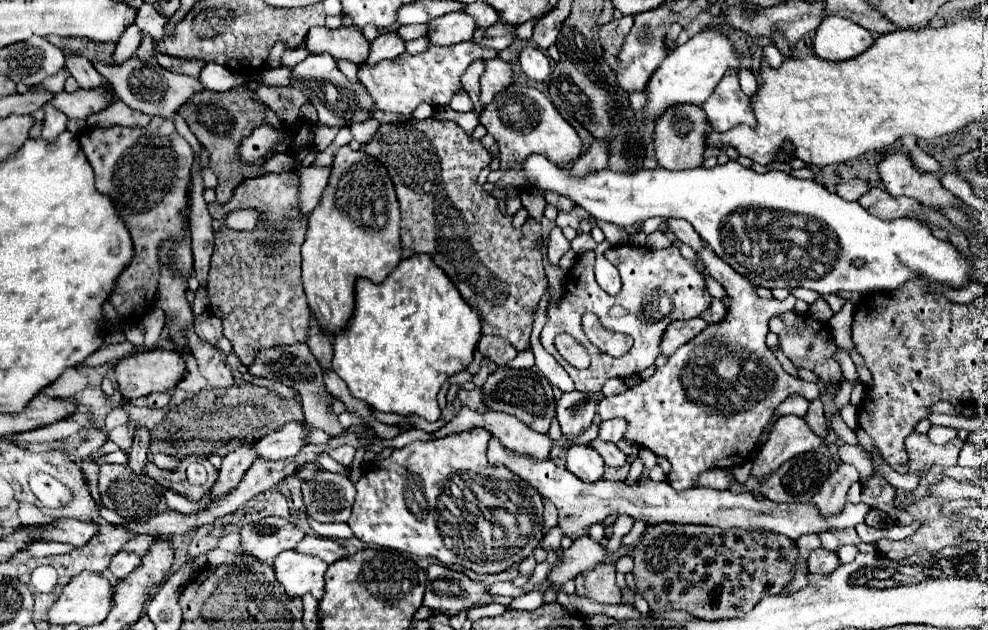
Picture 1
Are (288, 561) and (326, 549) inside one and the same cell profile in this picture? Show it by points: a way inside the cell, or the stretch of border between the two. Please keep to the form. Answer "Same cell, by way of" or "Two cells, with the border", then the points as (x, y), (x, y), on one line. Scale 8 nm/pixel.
Two cells, with the border (294, 550), (311, 556), (318, 556), (319, 558), (321, 558), (321, 560), (324, 560), (325, 562), (327, 562), (327, 564), (330, 565)

